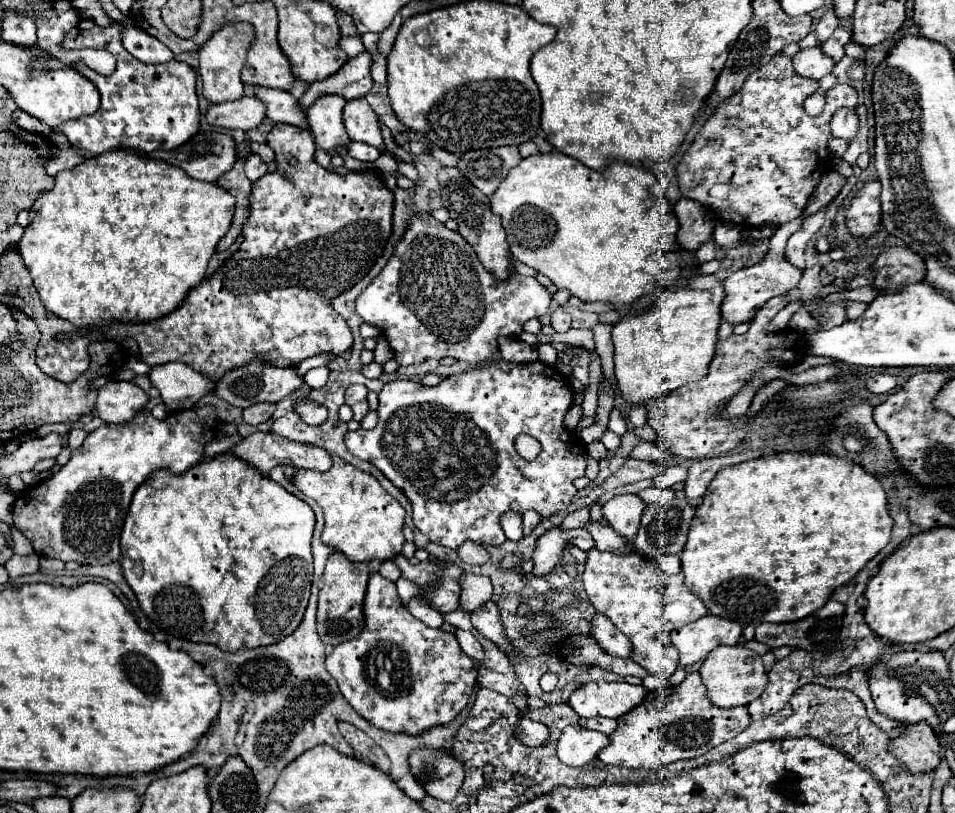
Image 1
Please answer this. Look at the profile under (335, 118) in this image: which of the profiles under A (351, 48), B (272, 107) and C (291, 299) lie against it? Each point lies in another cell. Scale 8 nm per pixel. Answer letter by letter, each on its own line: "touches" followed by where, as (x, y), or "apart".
A: apart
B: touches (306, 120)
C: touches (312, 137)

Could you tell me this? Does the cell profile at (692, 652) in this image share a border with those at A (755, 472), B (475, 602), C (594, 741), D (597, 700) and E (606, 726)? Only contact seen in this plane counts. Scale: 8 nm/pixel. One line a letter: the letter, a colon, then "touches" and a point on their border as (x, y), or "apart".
A: touches (726, 618)
B: apart
C: apart
D: apart
E: apart

